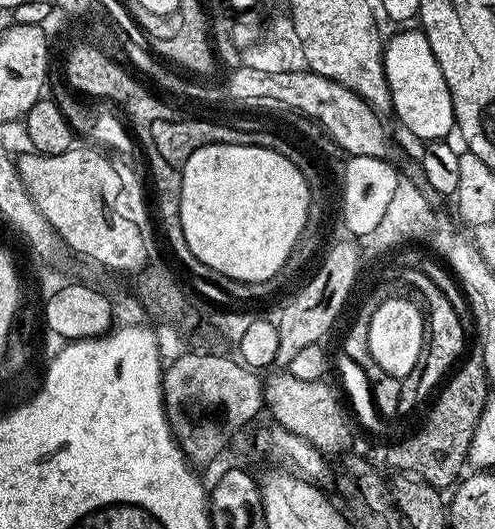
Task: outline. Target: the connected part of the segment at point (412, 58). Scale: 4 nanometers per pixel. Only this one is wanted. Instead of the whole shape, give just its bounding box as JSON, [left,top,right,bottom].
[384,27,455,143]

